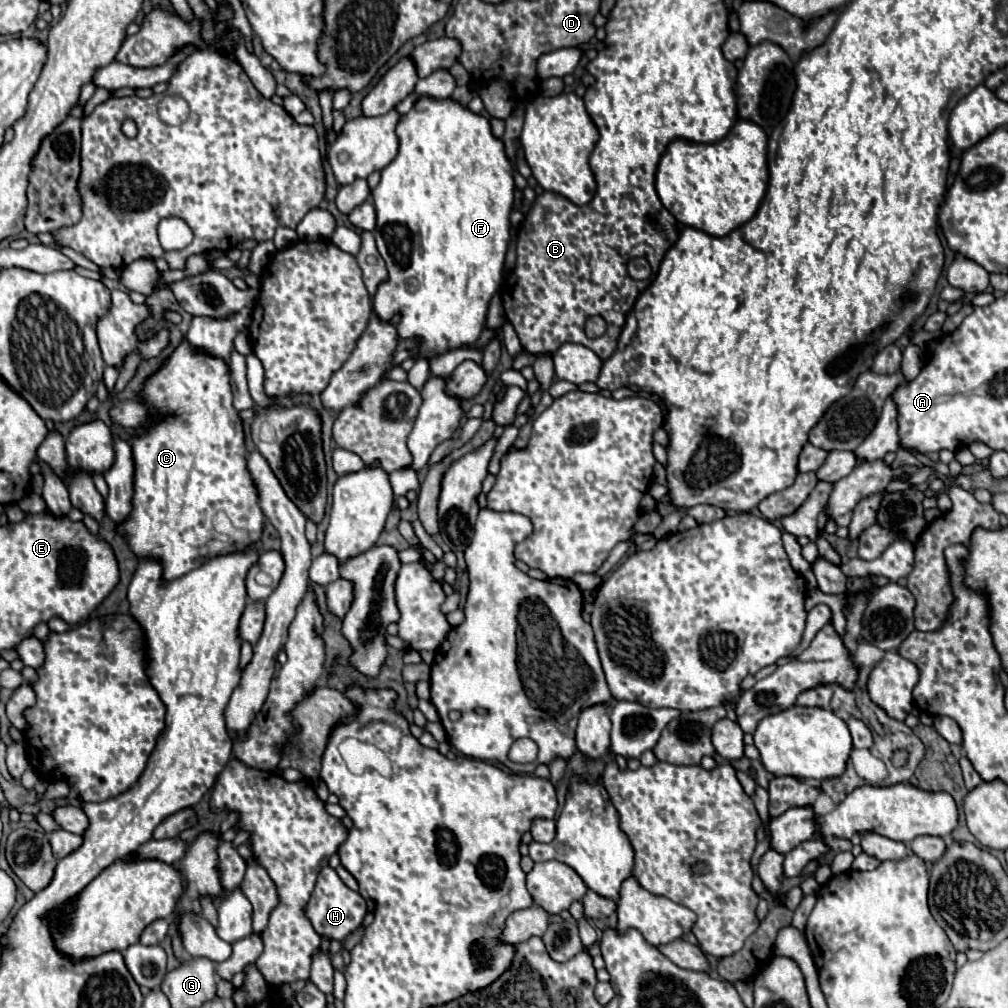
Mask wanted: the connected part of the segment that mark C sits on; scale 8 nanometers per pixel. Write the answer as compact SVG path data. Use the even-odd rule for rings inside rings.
M181 344L167 360L163 370L147 380L147 404L165 412L167 418L151 428L145 436L133 436L135 456L135 496L131 516L117 526L117 532L127 538L129 548L139 558L159 558L165 568L165 578L173 580L193 568L193 558L227 554L247 548L261 538L265 516L257 504L257 492L245 464L243 426L233 408L233 394L229 386L229 366L223 360L193 352ZM223 512L227 526L215 528L217 514Z

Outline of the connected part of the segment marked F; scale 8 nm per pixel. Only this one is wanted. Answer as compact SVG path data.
M423 96L413 106L413 110L409 114L401 116L401 122L397 124L397 138L399 138L399 154L387 168L381 170L381 182L373 188L373 202L375 202L375 210L377 210L377 228L375 228L373 236L377 242L377 250L379 250L381 258L385 260L385 266L387 266L387 280L383 280L379 284L371 302L373 302L373 312L381 322L389 324L395 316L399 316L399 322L397 322L399 338L401 340L409 340L409 338L417 340L419 358L425 358L427 362L431 362L433 358L443 356L449 350L457 350L461 346L475 344L481 336L481 330L485 328L489 302L501 284L505 254L507 254L507 246L511 242L509 214L513 208L513 188L515 188L513 164L505 156L503 142L491 134L489 120L479 116L479 114L469 112L467 108L461 108L457 102L453 102L449 98L447 100L435 100L435 98Z

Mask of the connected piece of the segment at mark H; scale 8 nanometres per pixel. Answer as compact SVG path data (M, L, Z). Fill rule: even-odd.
M325 866L317 878L315 890L311 892L311 898L305 906L305 916L309 918L311 926L317 930L321 938L343 942L353 930L357 930L367 914L367 902L353 890L349 890L337 876L337 872L331 866Z

